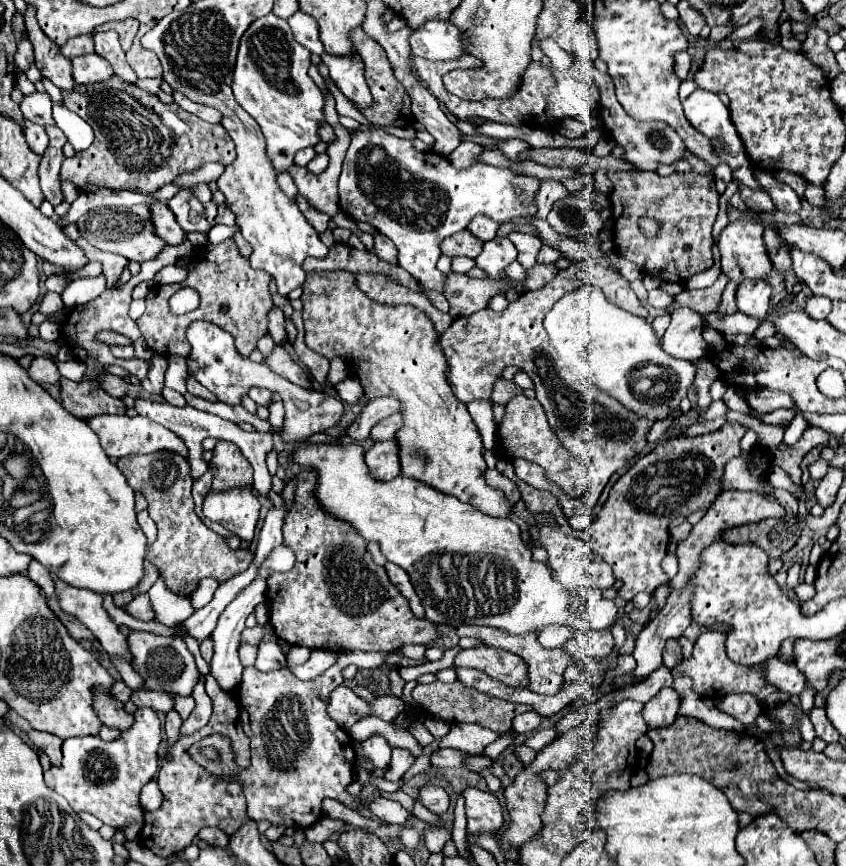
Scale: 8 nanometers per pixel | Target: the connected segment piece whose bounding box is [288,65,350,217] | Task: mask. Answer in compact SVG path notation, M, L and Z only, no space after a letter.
M316 65L310 67L310 77L316 81L316 85L320 85L320 87L326 91L326 103L328 103L328 105L326 105L326 121L336 129L338 139L336 139L334 143L328 143L326 153L329 156L329 165L324 173L314 175L314 173L310 173L306 167L298 167L298 165L292 165L288 171L292 173L292 177L294 177L294 181L296 181L296 187L298 187L298 191L300 191L300 195L304 195L304 197L306 197L306 199L308 199L318 211L322 211L322 213L334 217L334 215L340 211L340 207L338 207L338 177L340 177L340 167L342 167L344 155L346 155L346 151L348 151L350 133L340 125L340 121L338 121L338 113L336 113L336 107L334 107L334 105L336 105L336 103L334 103L334 97L328 93L326 83L324 83L324 77L320 75L320 71L318 71Z

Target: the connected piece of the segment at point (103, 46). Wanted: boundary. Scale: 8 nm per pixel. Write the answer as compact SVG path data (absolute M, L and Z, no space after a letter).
M116 31L94 33L92 39L94 39L94 53L104 57L114 67L114 73L120 79L124 79L128 83L134 83L138 79L136 73L132 71L132 67L126 63L126 57L124 57L124 51L118 43L118 33Z

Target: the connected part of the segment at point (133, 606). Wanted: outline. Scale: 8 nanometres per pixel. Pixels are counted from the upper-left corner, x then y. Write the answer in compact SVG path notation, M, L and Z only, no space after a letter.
M144 593L144 595L136 595L136 597L124 607L124 611L126 611L128 615L136 617L136 619L142 619L142 621L152 621L152 619L154 619L154 611L152 611L152 607L150 607L150 599L148 599L146 593Z

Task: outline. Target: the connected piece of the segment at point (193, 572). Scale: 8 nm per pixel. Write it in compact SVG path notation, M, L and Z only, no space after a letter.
M156 451L150 455L128 455L118 461L118 469L134 491L140 491L148 501L148 513L158 527L158 539L150 545L146 559L158 567L166 587L176 595L190 595L200 579L212 577L218 583L246 571L254 559L250 549L230 549L224 537L210 531L194 513L192 475L188 461L172 451Z

